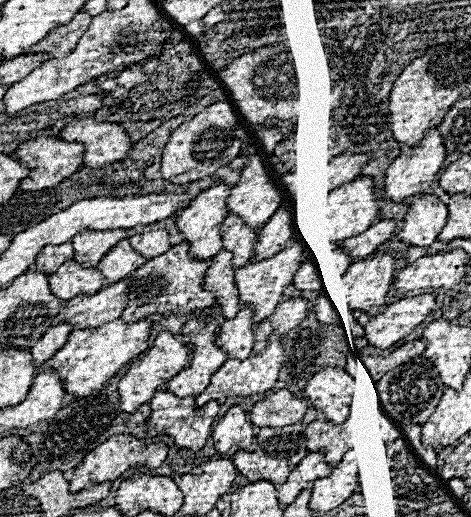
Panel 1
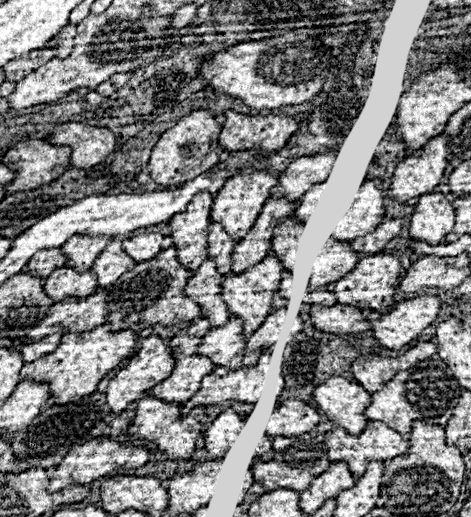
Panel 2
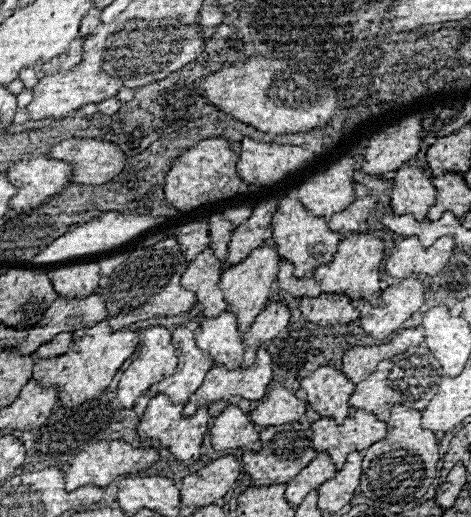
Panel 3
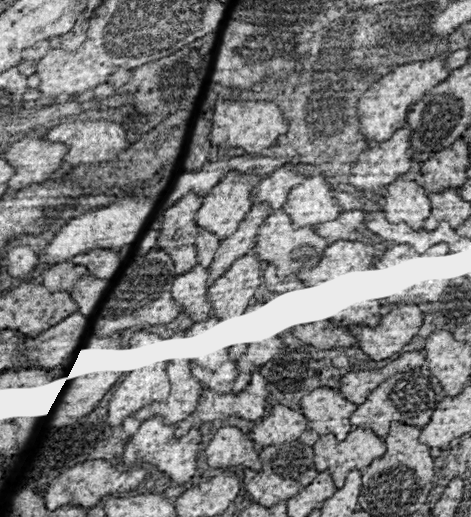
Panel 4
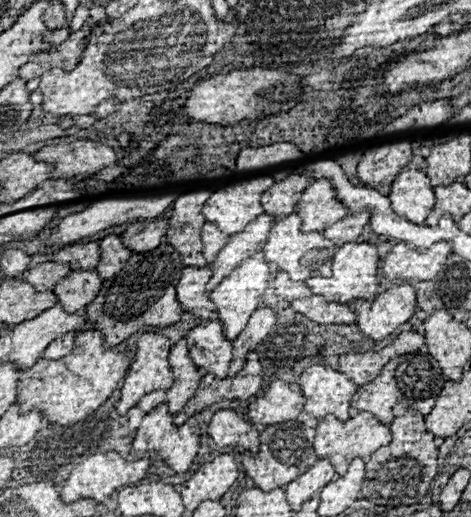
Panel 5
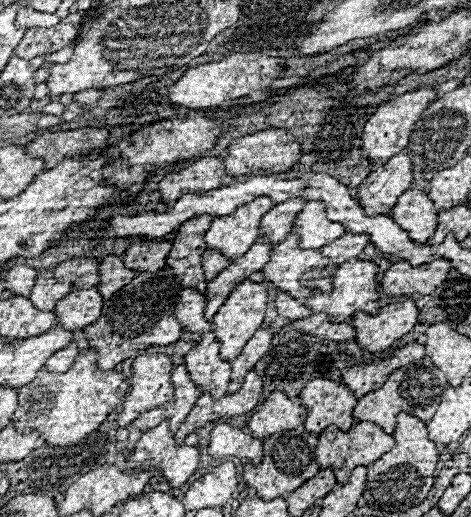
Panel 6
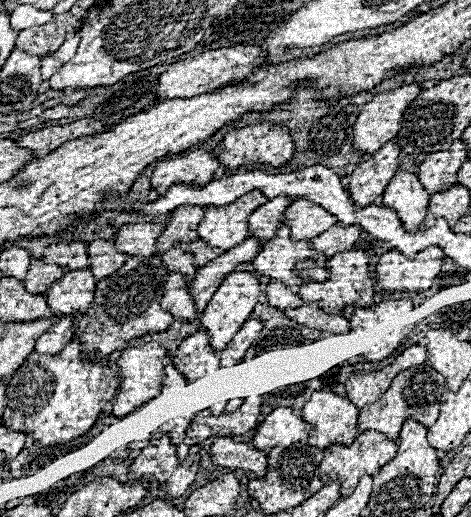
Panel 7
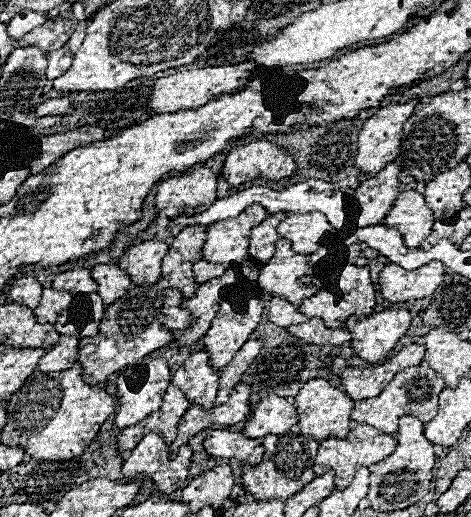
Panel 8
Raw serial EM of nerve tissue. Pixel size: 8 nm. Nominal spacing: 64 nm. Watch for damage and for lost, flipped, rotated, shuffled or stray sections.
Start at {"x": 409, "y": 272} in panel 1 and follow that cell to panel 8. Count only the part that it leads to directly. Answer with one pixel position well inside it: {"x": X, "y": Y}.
{"x": 396, "y": 285}

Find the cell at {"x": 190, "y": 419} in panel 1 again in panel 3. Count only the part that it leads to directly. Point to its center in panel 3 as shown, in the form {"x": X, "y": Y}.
{"x": 163, "y": 420}

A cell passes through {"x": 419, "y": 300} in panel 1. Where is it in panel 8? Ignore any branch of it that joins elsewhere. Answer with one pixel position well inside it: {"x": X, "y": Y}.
{"x": 372, "y": 338}

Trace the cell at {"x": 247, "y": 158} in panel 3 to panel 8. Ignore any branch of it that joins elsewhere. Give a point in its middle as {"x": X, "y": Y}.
{"x": 259, "y": 160}

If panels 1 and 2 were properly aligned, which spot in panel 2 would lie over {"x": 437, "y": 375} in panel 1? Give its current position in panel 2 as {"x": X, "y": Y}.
{"x": 452, "y": 376}

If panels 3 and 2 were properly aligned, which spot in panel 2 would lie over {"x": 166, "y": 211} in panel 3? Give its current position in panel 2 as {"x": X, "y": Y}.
{"x": 150, "y": 189}

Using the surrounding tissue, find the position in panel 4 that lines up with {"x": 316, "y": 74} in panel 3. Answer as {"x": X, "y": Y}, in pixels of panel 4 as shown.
{"x": 292, "y": 35}

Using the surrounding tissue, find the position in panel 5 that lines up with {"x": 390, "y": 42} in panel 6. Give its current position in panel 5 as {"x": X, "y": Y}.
{"x": 394, "y": 58}

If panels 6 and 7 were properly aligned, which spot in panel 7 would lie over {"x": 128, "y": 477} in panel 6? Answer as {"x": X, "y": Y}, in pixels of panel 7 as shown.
{"x": 130, "y": 483}

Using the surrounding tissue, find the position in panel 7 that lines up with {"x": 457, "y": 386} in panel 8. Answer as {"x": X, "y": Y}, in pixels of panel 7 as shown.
{"x": 458, "y": 388}

